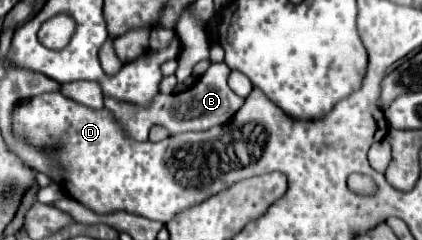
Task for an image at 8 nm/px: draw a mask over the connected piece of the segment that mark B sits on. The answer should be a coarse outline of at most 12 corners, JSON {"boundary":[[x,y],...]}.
{"boundary":[[228,65],[178,95],[142,109],[114,97],[104,106],[132,139],[162,125],[170,135],[228,123],[244,99],[228,87]]}

